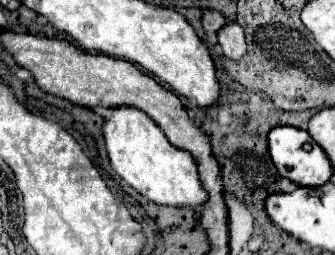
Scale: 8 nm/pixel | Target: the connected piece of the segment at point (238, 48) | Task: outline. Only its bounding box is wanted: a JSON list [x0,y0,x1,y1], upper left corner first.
[218,21,246,61]

